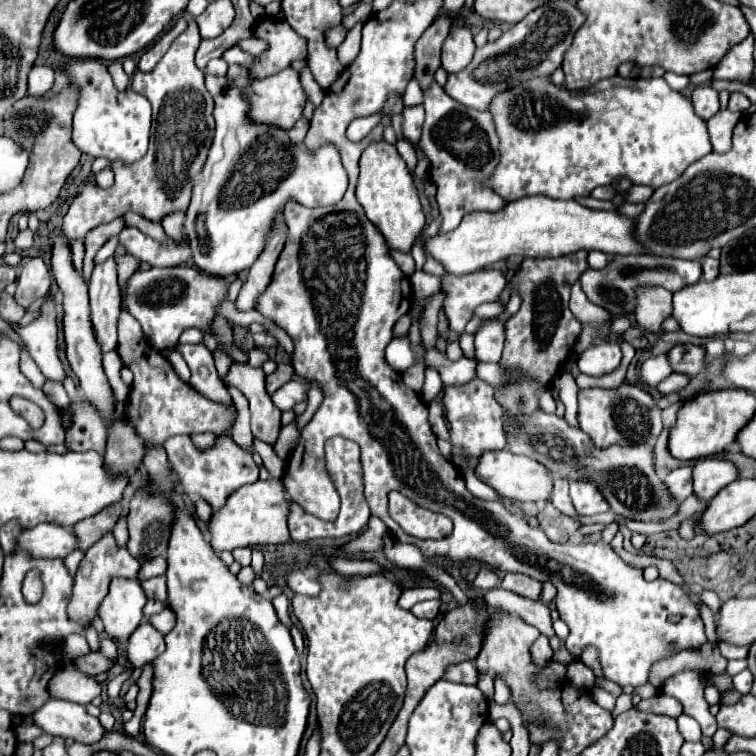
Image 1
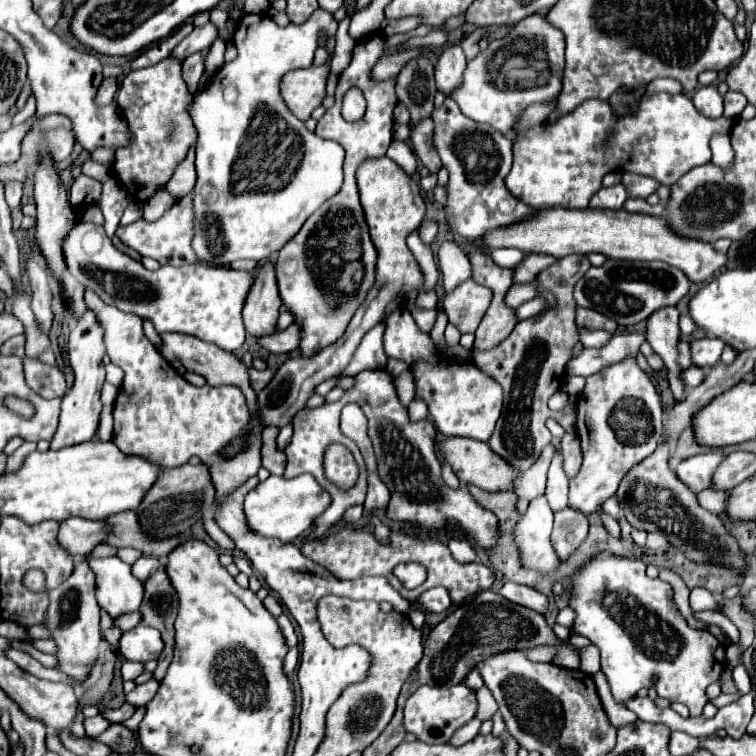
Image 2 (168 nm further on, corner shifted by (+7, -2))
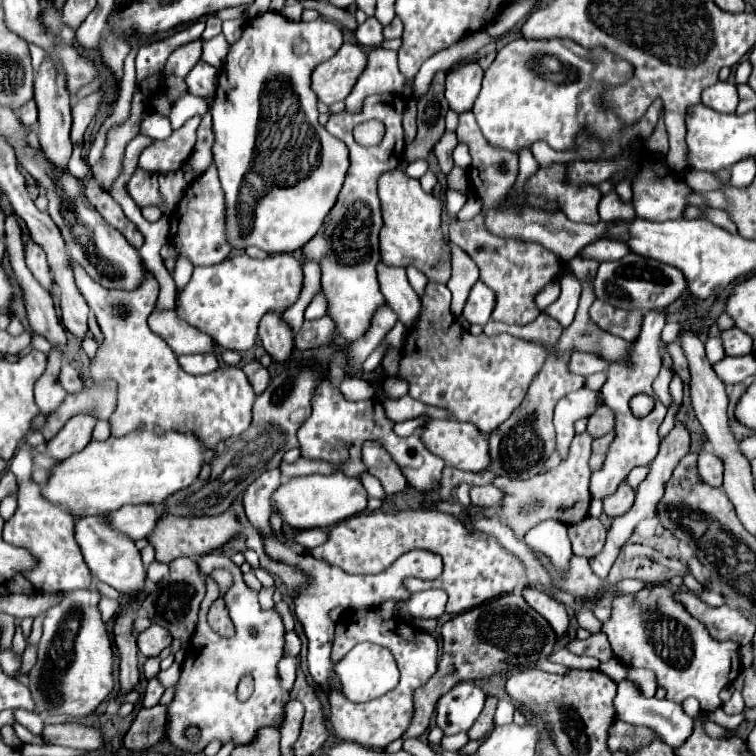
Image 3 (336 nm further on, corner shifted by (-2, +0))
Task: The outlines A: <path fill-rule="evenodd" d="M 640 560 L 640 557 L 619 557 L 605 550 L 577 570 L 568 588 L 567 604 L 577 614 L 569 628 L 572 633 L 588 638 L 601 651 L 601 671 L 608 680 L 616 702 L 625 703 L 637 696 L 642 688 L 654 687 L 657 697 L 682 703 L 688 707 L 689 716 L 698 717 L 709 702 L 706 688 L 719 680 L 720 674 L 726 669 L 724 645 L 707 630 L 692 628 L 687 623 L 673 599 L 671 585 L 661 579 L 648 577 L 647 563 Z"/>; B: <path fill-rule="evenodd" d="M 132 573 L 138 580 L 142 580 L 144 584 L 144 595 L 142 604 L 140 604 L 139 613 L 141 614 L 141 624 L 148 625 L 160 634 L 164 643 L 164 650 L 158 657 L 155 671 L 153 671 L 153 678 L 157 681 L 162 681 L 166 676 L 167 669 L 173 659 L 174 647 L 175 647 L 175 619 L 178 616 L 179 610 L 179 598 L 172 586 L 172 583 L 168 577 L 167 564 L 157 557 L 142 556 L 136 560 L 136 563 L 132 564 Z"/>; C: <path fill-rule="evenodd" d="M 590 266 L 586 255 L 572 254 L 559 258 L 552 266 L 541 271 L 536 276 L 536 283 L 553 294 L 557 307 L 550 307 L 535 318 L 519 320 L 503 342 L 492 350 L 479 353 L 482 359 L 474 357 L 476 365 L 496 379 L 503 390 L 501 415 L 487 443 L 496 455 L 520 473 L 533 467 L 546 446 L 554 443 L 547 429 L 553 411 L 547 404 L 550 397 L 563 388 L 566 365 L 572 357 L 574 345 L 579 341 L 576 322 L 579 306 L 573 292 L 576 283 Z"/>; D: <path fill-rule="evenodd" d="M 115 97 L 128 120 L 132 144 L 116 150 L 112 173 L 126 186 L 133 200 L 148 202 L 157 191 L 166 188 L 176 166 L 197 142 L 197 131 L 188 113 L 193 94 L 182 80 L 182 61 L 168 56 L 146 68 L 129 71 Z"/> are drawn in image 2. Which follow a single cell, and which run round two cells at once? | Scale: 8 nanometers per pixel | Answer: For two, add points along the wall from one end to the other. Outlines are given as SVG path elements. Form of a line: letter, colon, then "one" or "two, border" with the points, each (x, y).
A: one
B: two, border (162, 561), (156, 570), (143, 582)
C: one
D: one

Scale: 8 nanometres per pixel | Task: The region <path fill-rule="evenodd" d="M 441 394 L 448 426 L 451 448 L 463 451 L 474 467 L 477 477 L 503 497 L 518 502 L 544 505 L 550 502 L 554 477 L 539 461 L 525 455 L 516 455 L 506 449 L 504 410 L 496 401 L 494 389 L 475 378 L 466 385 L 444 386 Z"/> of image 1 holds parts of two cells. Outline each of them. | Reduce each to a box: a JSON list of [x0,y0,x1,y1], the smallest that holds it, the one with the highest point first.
[[441,378,506,465],[473,449,554,505]]

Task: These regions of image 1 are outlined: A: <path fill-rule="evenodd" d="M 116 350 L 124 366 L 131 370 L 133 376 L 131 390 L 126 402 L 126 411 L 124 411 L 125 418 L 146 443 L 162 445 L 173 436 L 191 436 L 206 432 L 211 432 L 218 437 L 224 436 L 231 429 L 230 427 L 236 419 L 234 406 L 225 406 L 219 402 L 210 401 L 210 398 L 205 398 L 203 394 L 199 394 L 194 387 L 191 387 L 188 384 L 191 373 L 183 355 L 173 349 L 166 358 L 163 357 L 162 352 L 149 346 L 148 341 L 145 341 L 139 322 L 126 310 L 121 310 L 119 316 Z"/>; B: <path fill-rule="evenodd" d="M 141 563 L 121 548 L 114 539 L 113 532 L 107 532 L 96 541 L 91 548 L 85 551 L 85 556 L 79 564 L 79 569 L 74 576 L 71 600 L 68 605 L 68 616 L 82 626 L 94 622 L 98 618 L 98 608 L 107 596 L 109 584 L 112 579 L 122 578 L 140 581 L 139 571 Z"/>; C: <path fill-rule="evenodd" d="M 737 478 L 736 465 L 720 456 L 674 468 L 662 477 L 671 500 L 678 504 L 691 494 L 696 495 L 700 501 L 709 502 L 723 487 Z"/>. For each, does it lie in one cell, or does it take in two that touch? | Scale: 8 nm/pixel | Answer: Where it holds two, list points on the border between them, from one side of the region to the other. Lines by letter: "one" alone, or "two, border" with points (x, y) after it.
A: two, border (167, 358), (172, 370), (187, 383)
B: one
C: two, border (691, 464), (691, 479), (693, 493)

